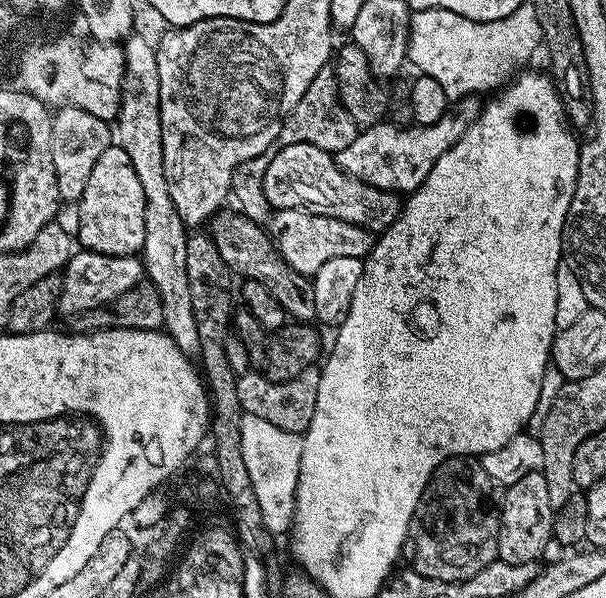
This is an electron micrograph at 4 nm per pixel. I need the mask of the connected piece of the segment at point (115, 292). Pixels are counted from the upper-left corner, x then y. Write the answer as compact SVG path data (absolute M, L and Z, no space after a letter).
M86 249L76 250L61 274L63 284L59 311L67 314L67 317L81 315L91 309L105 308L145 279L142 258L133 255L102 255Z

